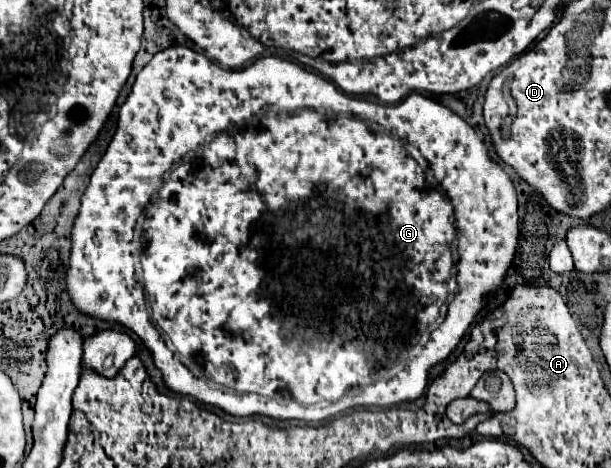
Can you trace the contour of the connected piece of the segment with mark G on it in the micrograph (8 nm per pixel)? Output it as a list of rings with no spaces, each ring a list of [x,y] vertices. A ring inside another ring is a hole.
[[[176,45],[176,47],[168,47],[168,49],[164,49],[164,51],[158,51],[158,53],[150,59],[150,63],[138,73],[138,77],[136,77],[136,81],[134,81],[134,85],[132,85],[132,93],[130,93],[128,99],[124,101],[124,105],[120,107],[116,133],[114,133],[112,141],[108,143],[108,149],[106,149],[104,157],[100,159],[98,167],[94,169],[94,173],[92,173],[92,177],[90,177],[90,183],[88,183],[88,187],[86,187],[84,193],[82,193],[80,203],[82,203],[82,207],[80,207],[80,213],[78,213],[78,217],[76,217],[76,221],[74,221],[74,227],[72,227],[72,249],[70,249],[68,269],[66,269],[66,291],[68,291],[68,295],[70,295],[72,305],[74,305],[82,315],[86,315],[86,317],[100,319],[100,321],[108,321],[108,323],[116,323],[116,325],[120,325],[120,327],[124,327],[124,329],[136,333],[136,335],[140,337],[140,341],[144,343],[144,347],[152,353],[154,365],[158,365],[158,369],[162,371],[164,383],[166,383],[166,387],[168,387],[170,391],[180,393],[180,395],[190,395],[190,397],[194,397],[198,403],[218,407],[218,409],[226,411],[226,413],[232,415],[232,417],[264,415],[264,417],[270,417],[270,419],[276,419],[276,421],[296,419],[296,421],[304,421],[304,423],[318,423],[318,421],[330,419],[330,417],[334,417],[334,415],[338,415],[338,413],[344,413],[344,411],[348,411],[348,409],[354,409],[354,407],[366,407],[366,409],[368,409],[368,407],[382,407],[382,409],[386,409],[386,407],[394,407],[394,405],[398,405],[398,403],[416,401],[418,397],[422,397],[422,393],[424,393],[424,389],[426,389],[428,371],[430,371],[436,363],[442,363],[442,361],[456,349],[456,345],[462,341],[466,329],[470,327],[472,319],[484,309],[486,299],[488,299],[488,297],[494,297],[494,295],[502,289],[502,283],[504,283],[504,279],[506,279],[506,273],[508,273],[508,269],[510,269],[512,263],[514,263],[516,245],[518,245],[518,201],[516,201],[516,189],[514,189],[514,185],[512,185],[508,173],[506,173],[498,163],[494,163],[494,161],[488,157],[486,145],[484,145],[482,139],[476,135],[476,131],[472,129],[472,126],[456,115],[454,111],[450,111],[448,107],[444,107],[444,105],[437,100],[431,97],[424,97],[422,93],[414,93],[414,91],[412,91],[412,93],[406,95],[406,99],[402,99],[402,101],[398,101],[398,103],[394,103],[394,105],[370,103],[370,101],[366,101],[366,99],[358,99],[358,97],[350,97],[350,95],[342,93],[332,81],[322,79],[322,77],[316,75],[316,73],[304,71],[302,67],[294,65],[292,61],[286,61],[286,59],[280,59],[280,57],[258,57],[252,65],[248,65],[248,67],[244,67],[244,69],[222,69],[220,65],[216,65],[214,61],[210,61],[208,57],[204,57],[202,53],[196,53],[196,51],[192,51],[192,49],[188,49],[188,47],[182,47],[182,45]],[[260,111],[272,111],[272,113],[258,115]],[[142,209],[144,209],[144,219],[146,219],[146,223],[144,223],[144,237],[143,235],[137,236],[135,233],[138,213],[142,213]],[[454,215],[456,215],[456,223],[458,223],[458,255],[460,255],[460,259],[458,259],[458,275],[456,275],[456,281],[458,281],[456,299],[448,305],[444,323],[442,323],[438,329],[434,329],[434,331],[430,333],[430,341],[428,341],[428,345],[424,347],[424,351],[422,351],[420,355],[416,355],[413,359],[408,359],[406,353],[406,349],[408,349],[408,333],[410,333],[412,329],[416,329],[416,331],[428,331],[428,327],[430,327],[432,323],[438,321],[440,307],[442,307],[442,303],[446,301],[446,295],[448,295],[450,269],[452,269],[452,265],[454,265],[452,251],[450,251],[450,245],[452,245],[452,241],[454,241],[454,237],[456,237]],[[133,242],[142,243],[138,246],[142,247],[142,249],[140,249],[140,267],[142,267],[142,275],[144,275],[142,285],[144,285],[144,291],[146,291],[146,295],[148,295],[148,309],[150,309],[152,321],[156,323],[156,327],[160,329],[160,333],[162,333],[164,337],[168,337],[168,341],[174,345],[178,357],[174,357],[174,353],[168,349],[166,341],[162,341],[162,337],[158,337],[158,329],[154,329],[154,325],[150,325],[150,317],[146,317],[148,311],[146,311],[146,299],[142,297],[142,287],[140,287],[140,285],[136,283],[136,279],[132,277]],[[286,281],[290,281],[290,283],[294,283],[294,285],[292,285],[292,287],[290,287],[290,285],[286,287],[286,285],[284,285]],[[194,375],[206,379],[208,383],[216,383],[216,385],[220,385],[220,387],[226,389],[226,391],[234,391],[234,393],[222,393],[222,389],[212,389],[212,385],[206,385],[206,381],[194,381]]]

